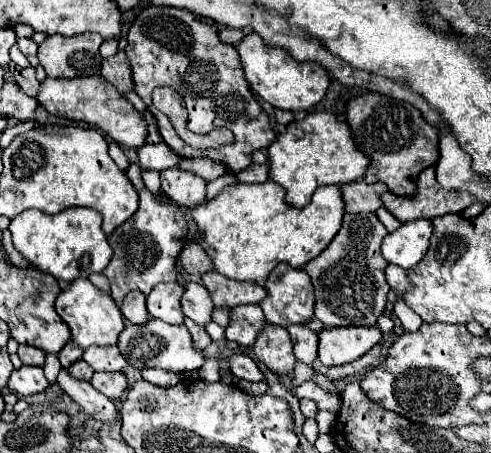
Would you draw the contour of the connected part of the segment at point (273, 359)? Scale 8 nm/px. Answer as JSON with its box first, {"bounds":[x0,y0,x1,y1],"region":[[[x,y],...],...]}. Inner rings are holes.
{"bounds":[253,323,297,375],"region":[[[267,323],[253,345],[253,353],[273,373],[281,373],[281,375],[293,373],[297,359],[293,355],[291,337],[285,327]]]}

